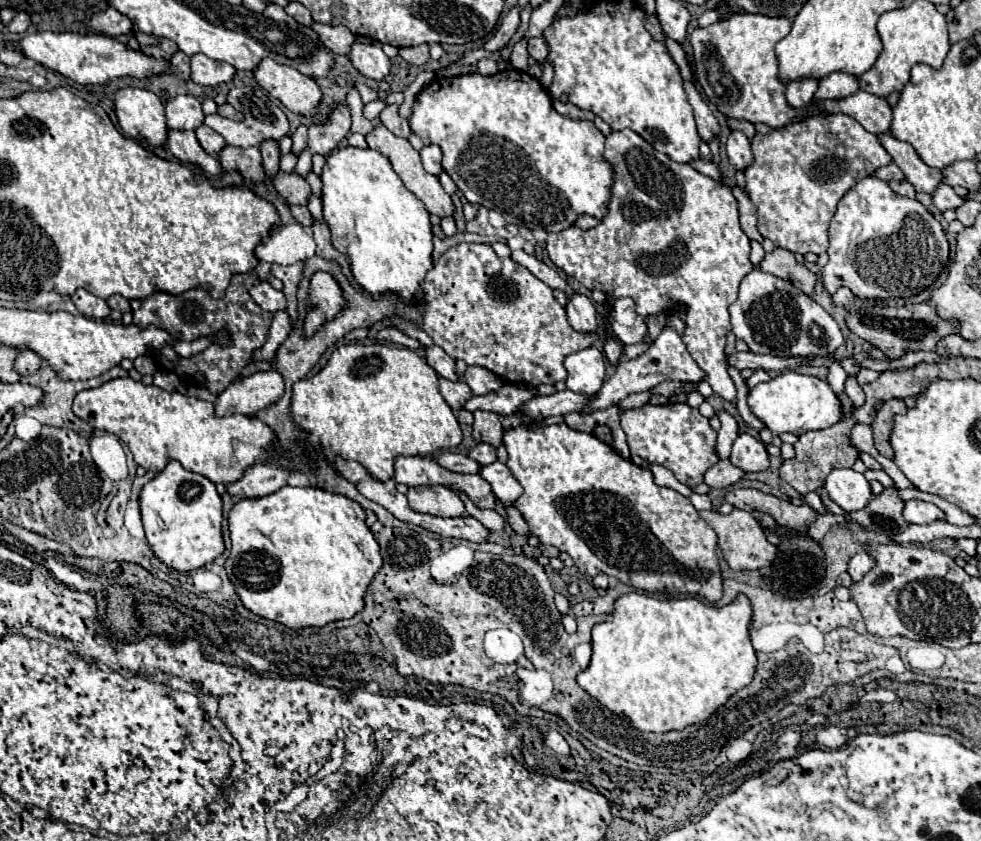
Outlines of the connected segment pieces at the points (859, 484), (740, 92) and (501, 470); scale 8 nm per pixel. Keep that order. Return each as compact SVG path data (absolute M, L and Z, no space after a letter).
M847 468L831 472L825 482L825 490L827 494L831 494L833 502L847 512L863 510L873 494L863 474Z
M735 12L707 28L695 28L691 32L697 80L707 100L715 104L719 112L753 124L763 122L769 128L785 128L803 120L813 104L807 104L807 108L791 108L791 104L787 104L787 82L779 78L779 60L775 56L775 44L791 32L791 26L793 22L785 16L771 18L763 14Z
M499 460L493 462L493 464L489 464L489 466L481 466L479 474L491 484L493 494L505 506L513 504L519 498L519 494L523 492L521 484L513 478L513 474L509 472L509 468L503 462L499 462Z

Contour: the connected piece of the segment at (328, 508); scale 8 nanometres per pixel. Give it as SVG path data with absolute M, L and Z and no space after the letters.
M283 486L269 496L239 500L233 504L227 520L233 546L231 556L225 562L225 570L235 584L243 606L253 614L297 630L353 618L363 610L365 590L381 570L383 560L379 544L365 524L367 514L355 500L323 488Z

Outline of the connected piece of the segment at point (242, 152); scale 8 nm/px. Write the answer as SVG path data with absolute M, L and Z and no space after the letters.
M225 146L219 154L219 162L223 166L223 170L231 172L237 170L245 176L249 176L251 180L263 180L265 178L265 170L261 168L261 152L259 148L251 146L251 148L237 148L237 146Z

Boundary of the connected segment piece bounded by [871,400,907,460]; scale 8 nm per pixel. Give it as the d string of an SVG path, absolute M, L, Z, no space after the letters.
M887 400L883 402L883 406L879 408L871 428L873 428L873 438L875 438L875 448L879 450L881 456L893 460L895 452L889 444L889 438L891 438L891 428L895 426L895 416L897 414L903 414L907 412L907 406L903 400Z

